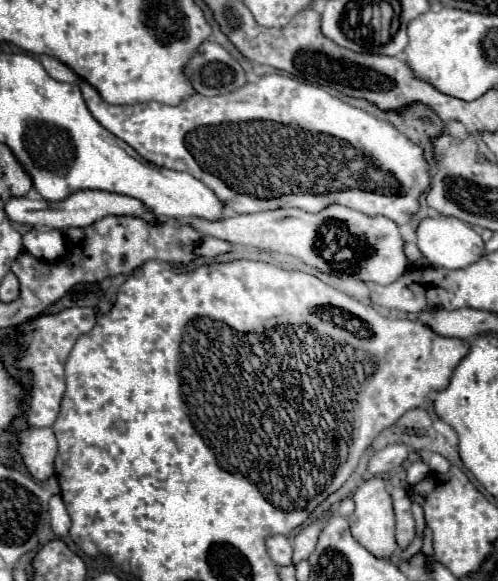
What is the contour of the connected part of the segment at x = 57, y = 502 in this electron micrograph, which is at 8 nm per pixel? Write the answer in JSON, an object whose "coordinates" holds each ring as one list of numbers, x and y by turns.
{"coordinates":[[53,495,49,501,49,517,51,517,51,529,57,537,65,537,71,527,69,513,63,505,63,499,59,495]]}

